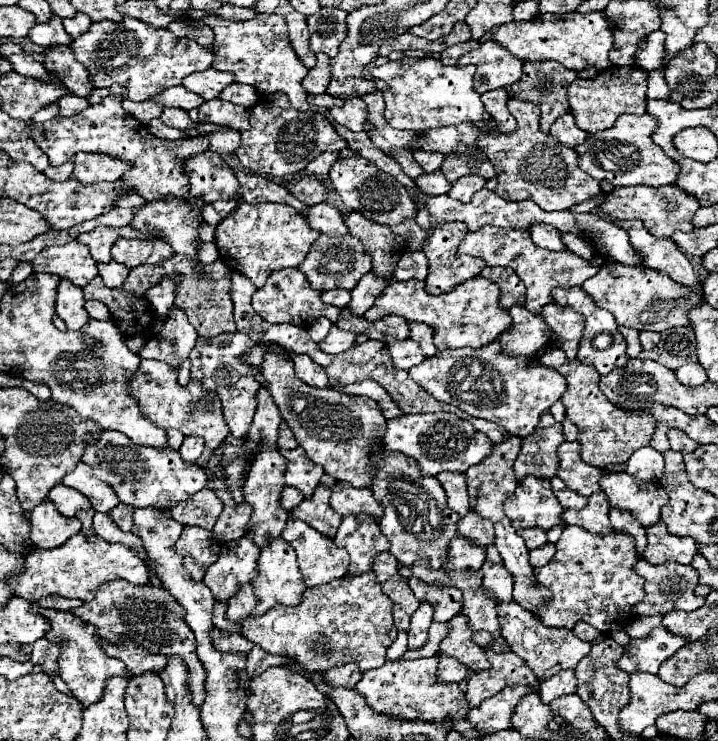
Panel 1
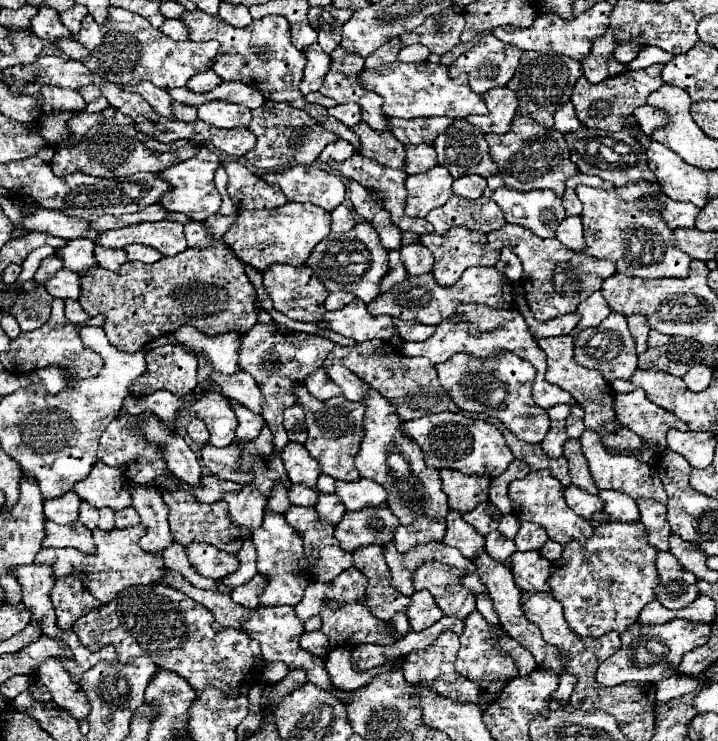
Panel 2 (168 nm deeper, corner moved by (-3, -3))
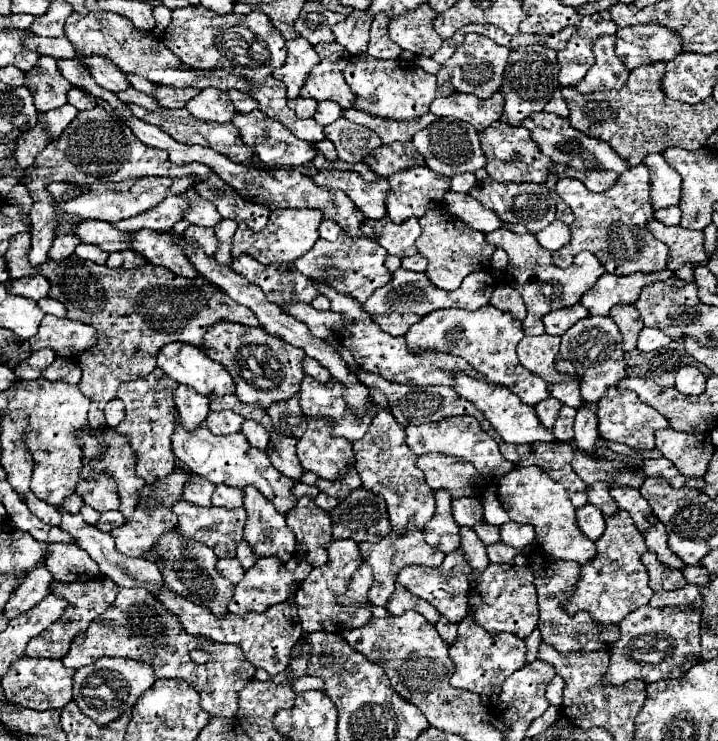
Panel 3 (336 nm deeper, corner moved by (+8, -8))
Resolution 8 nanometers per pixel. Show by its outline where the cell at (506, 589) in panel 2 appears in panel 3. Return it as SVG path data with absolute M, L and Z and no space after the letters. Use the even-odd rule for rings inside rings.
M460 526L460 538L462 538L462 548L466 552L466 560L472 566L472 574L470 574L470 582L474 584L476 576L490 564L488 556L486 556L486 546L480 542L480 538L476 538L476 532L470 526Z

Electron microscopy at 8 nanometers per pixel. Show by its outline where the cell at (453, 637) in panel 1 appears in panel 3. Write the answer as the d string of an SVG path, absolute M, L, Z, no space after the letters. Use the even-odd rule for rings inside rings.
M466 616L458 626L458 642L450 646L450 658L456 664L450 684L454 688L464 688L480 694L486 706L492 708L498 702L502 682L526 664L526 644L522 638L512 634L490 636L486 630L476 626L476 622L470 616Z

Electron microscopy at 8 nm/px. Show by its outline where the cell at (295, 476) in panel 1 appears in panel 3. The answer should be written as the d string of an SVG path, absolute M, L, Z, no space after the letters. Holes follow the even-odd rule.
M272 432L272 438L266 450L272 464L292 480L300 480L300 476L304 474L304 468L300 466L298 456L296 456L296 444L298 444L296 438Z

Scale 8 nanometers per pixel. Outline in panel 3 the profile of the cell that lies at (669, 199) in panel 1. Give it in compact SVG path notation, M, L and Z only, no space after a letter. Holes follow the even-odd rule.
M672 206L672 208L662 208L662 210L656 210L654 212L654 218L660 220L662 224L666 226L678 226L680 224L680 208L678 206Z

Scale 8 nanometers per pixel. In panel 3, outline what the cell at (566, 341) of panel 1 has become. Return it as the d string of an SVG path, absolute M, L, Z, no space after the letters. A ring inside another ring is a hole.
M670 268L656 270L652 274L602 274L602 278L594 284L594 288L580 300L590 308L590 314L606 316L616 304L634 304L644 286L650 286L656 280L668 280L674 272Z

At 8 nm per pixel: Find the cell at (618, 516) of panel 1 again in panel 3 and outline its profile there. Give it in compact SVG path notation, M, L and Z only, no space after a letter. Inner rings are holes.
M596 482L588 486L588 502L598 506L604 514L614 514L618 510L616 502L610 496L610 484L608 482Z

